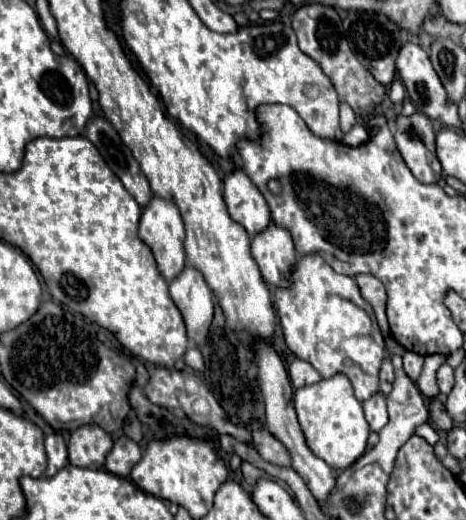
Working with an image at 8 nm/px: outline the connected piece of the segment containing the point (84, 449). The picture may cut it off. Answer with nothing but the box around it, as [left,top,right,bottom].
[69,425,111,469]

